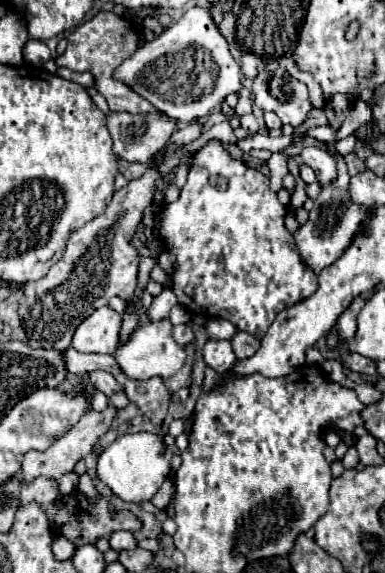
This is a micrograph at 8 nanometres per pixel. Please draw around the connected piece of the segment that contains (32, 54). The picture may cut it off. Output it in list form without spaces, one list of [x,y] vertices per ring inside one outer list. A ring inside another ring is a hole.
[[[28,41],[22,53],[24,53],[24,59],[32,65],[44,65],[50,59],[50,51],[44,41]]]

